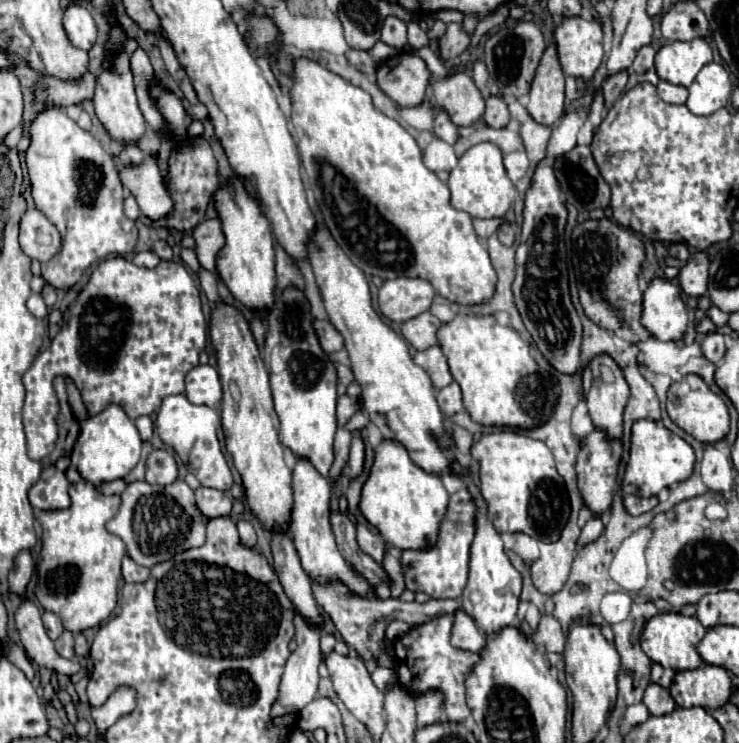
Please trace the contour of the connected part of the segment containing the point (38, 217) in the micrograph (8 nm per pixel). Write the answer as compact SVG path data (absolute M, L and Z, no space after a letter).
M36 207L28 209L20 223L20 247L30 259L48 261L60 249L58 229Z

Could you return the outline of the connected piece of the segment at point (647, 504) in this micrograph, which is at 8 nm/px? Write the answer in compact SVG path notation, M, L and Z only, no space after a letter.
M624 495L624 509L628 509L628 513L632 515L642 515L650 509L654 509L658 505L658 497L636 497L636 495Z

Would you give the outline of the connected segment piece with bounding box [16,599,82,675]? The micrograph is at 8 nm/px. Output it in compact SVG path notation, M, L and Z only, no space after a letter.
M26 599L16 609L16 627L20 633L20 641L26 649L26 655L40 667L48 667L48 669L52 669L56 673L64 673L64 675L74 675L81 670L82 667L78 661L62 659L56 653L54 643L50 641L50 637L46 635L46 631L42 627L40 611L32 601Z

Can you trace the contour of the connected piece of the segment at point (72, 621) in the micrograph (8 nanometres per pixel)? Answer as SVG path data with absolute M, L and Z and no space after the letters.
M84 479L70 485L72 505L60 511L42 511L42 551L38 563L36 597L46 611L60 615L64 629L82 633L100 625L116 607L120 561L126 555L126 545L120 537L108 533L106 523L118 513L120 497L102 495Z

